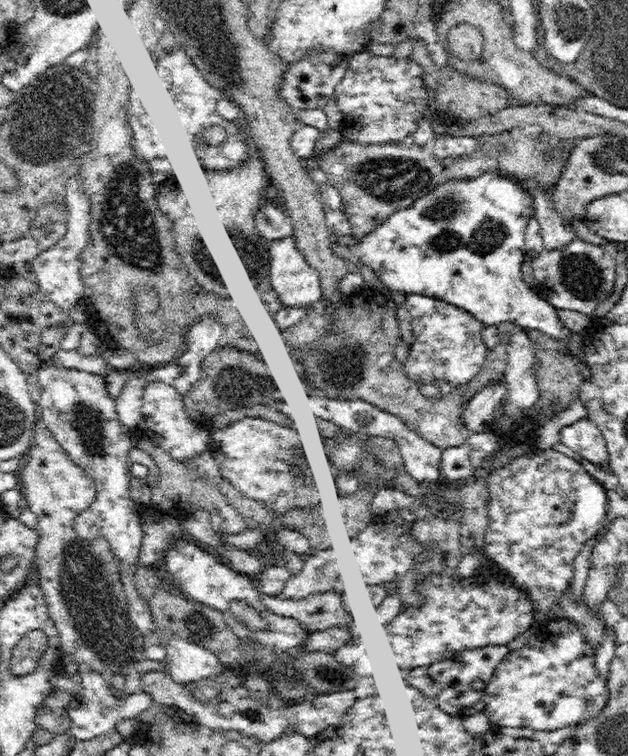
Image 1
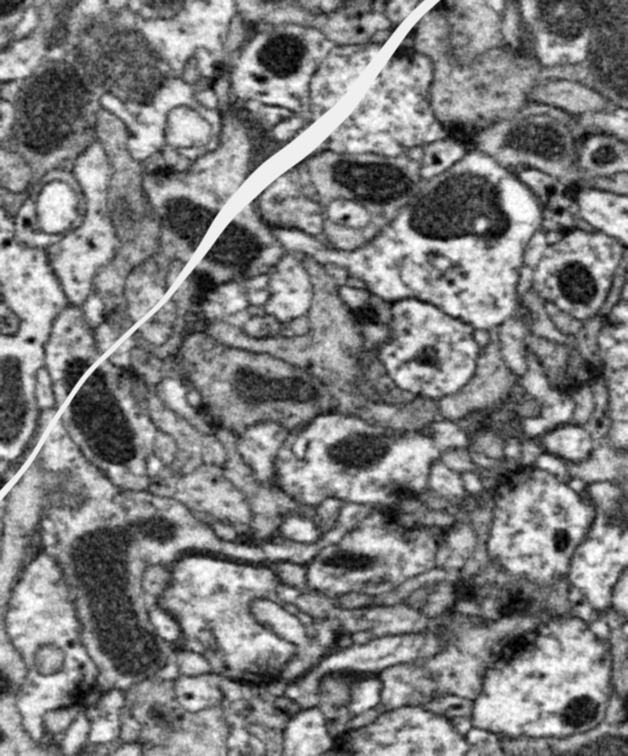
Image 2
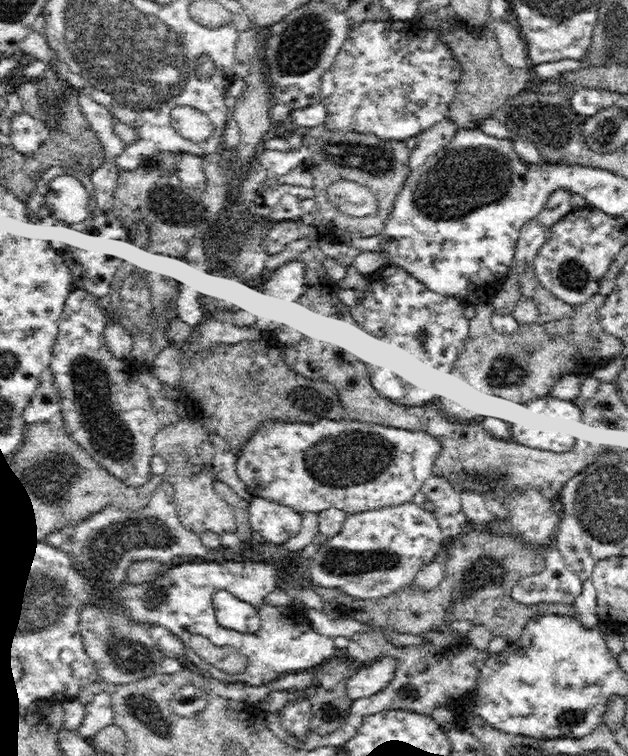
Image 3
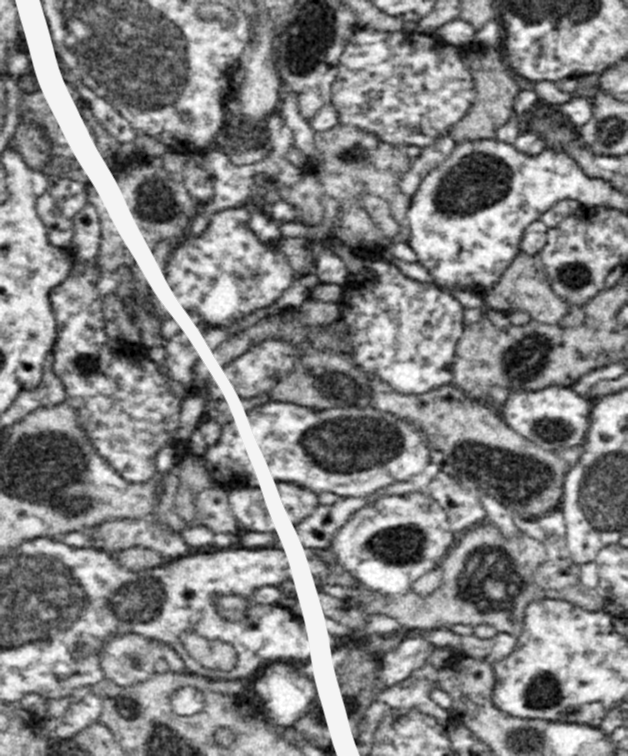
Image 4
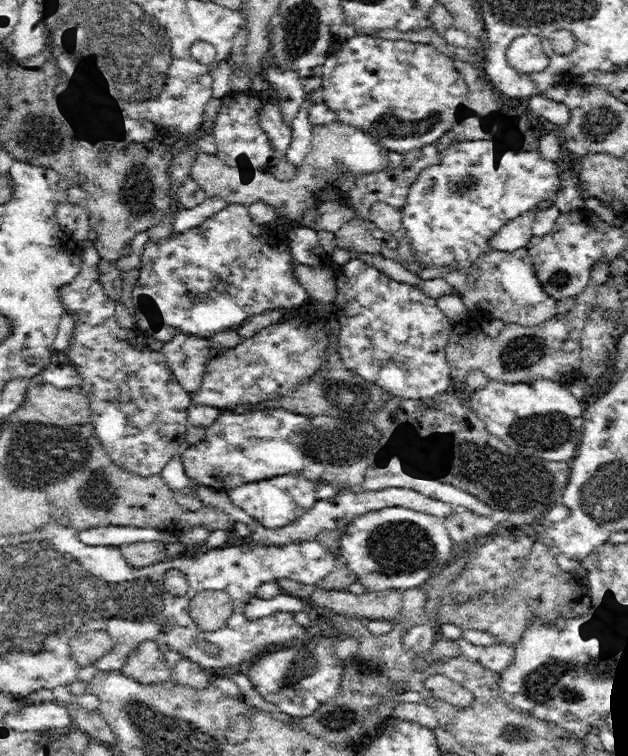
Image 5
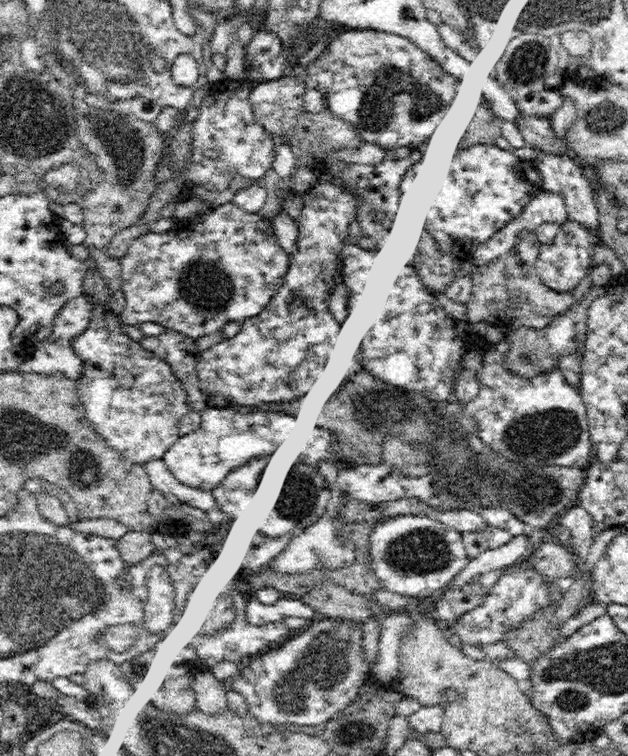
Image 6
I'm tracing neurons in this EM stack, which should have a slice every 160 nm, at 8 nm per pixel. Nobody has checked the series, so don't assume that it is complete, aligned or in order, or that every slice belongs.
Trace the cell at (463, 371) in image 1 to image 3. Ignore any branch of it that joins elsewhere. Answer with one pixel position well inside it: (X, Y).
(418, 336)

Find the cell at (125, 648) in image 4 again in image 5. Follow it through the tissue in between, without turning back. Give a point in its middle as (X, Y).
(146, 663)

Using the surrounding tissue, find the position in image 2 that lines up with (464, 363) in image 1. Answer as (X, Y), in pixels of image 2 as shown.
(462, 371)

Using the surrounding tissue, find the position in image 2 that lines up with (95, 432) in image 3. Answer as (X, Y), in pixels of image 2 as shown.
(97, 429)

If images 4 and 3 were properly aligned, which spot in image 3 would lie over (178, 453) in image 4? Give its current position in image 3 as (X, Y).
(181, 458)

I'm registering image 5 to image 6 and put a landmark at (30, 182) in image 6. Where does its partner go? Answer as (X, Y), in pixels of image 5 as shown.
(32, 183)

